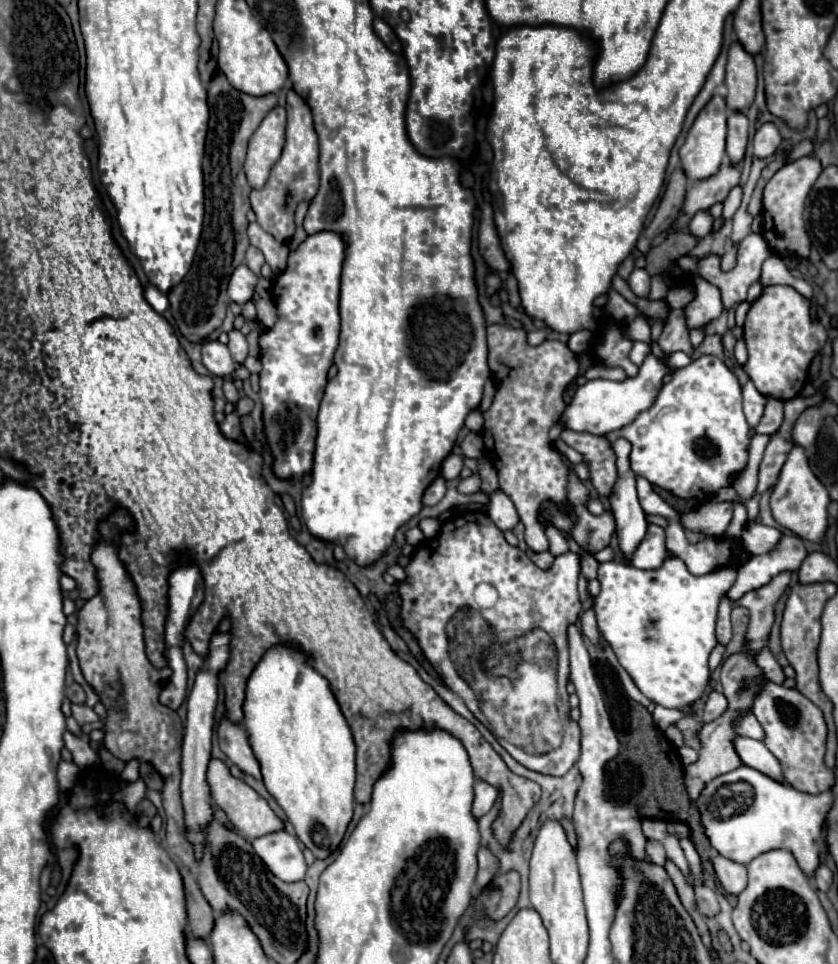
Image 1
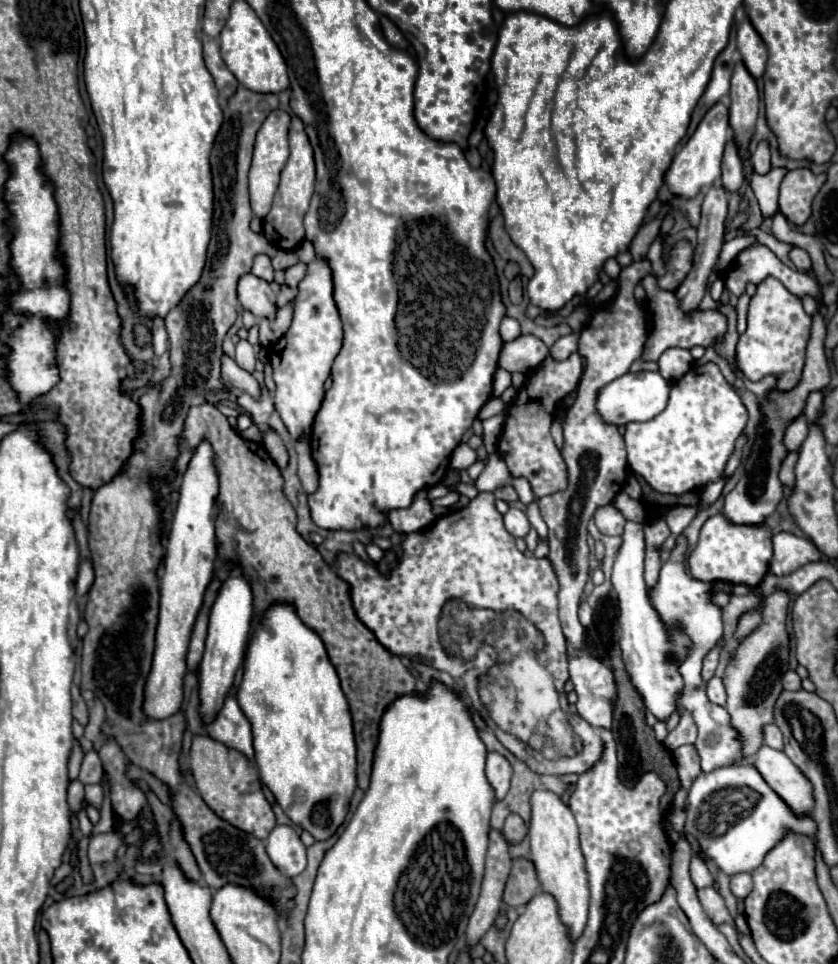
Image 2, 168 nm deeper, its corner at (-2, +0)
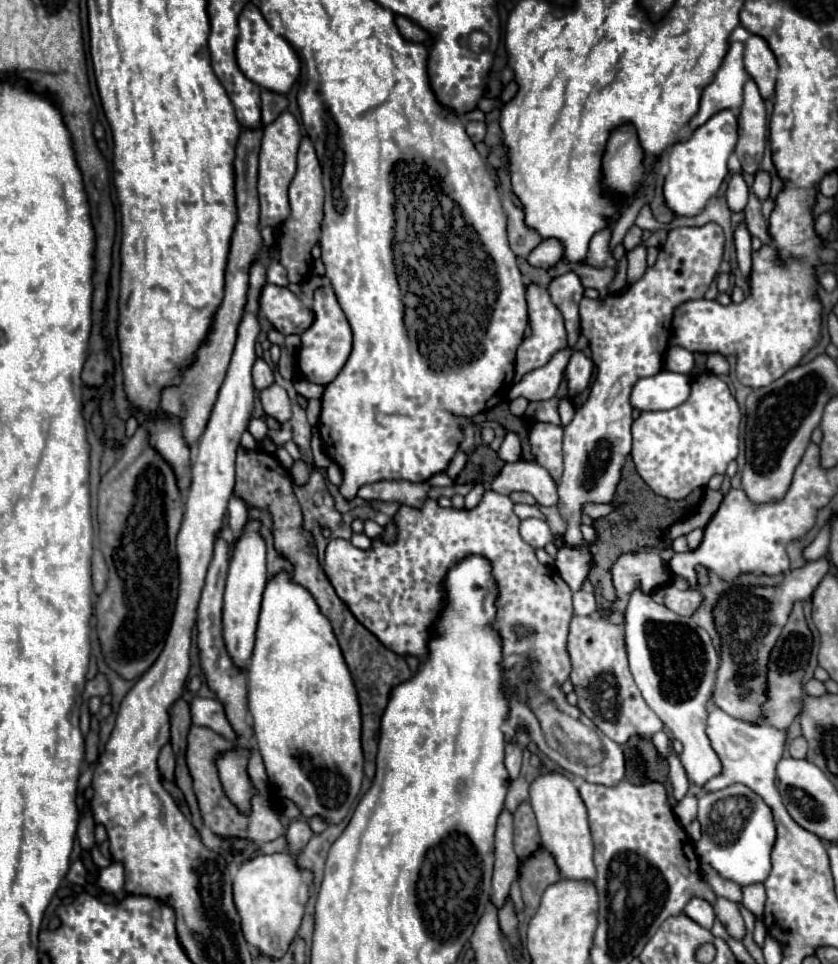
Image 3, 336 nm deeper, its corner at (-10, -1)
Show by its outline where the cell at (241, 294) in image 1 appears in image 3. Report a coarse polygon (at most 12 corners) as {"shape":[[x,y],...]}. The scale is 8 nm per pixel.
{"shape":[[264,285],[260,313],[282,335],[300,335],[312,311],[286,287]]}

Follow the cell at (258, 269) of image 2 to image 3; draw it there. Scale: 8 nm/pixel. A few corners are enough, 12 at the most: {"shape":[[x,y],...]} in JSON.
{"shape":[[268,261],[268,283],[286,287],[286,269]]}

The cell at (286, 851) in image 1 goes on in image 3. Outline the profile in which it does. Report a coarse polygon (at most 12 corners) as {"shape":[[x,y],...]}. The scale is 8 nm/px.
{"shape":[[306,821],[290,823],[286,837],[290,853],[300,851],[312,837]]}

